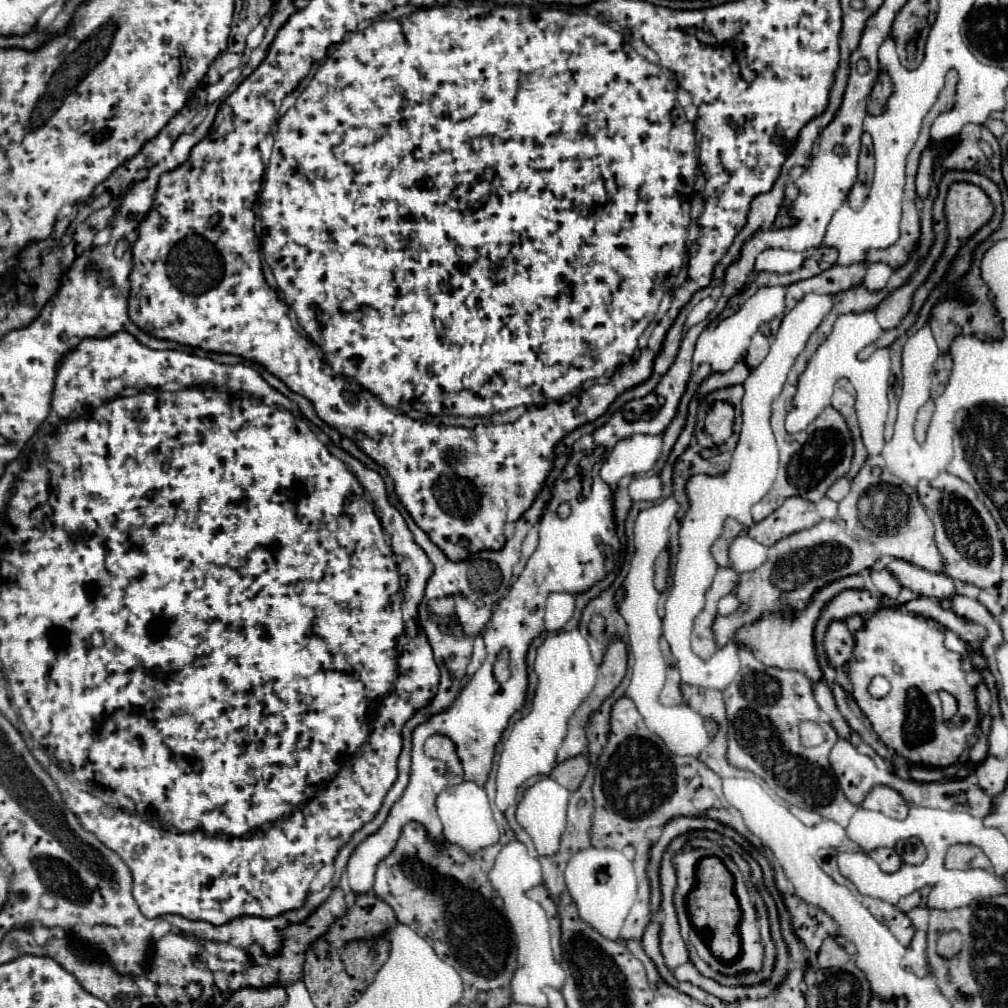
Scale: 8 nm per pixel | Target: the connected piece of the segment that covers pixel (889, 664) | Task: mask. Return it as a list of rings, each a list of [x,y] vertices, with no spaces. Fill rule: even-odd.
[[[882,607],[872,615],[872,619],[866,621],[864,631],[854,633],[854,639],[856,647],[852,661],[848,661],[848,677],[854,685],[852,695],[886,747],[894,749],[896,755],[910,763],[922,763],[930,767],[948,767],[958,763],[958,757],[966,749],[968,735],[978,729],[980,713],[976,709],[974,689],[966,683],[962,655],[944,647],[944,633],[937,622]],[[876,675],[886,677],[892,685],[890,695],[884,699],[874,699],[868,693],[868,685]],[[940,689],[952,693],[960,703],[960,717],[952,719],[956,721],[954,729],[948,729],[942,717],[942,705],[938,697]]]

